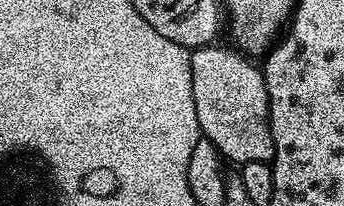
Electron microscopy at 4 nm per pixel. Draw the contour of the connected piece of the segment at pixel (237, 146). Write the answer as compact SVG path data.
M213 42L192 52L192 97L200 135L203 139L214 142L220 155L225 161L232 163L233 160L233 165L239 166L246 162L267 164L276 151L264 73L257 65L256 68L252 65L255 63L251 59L235 51L227 52L218 45L219 43Z

